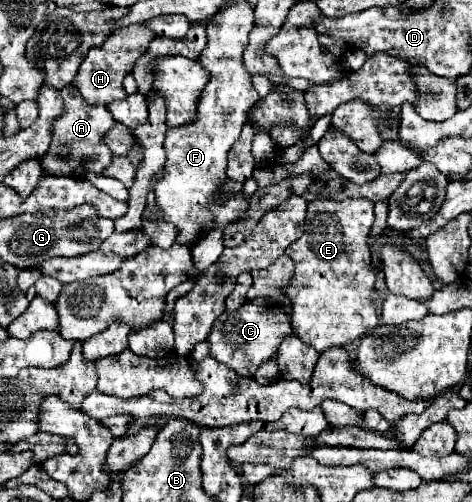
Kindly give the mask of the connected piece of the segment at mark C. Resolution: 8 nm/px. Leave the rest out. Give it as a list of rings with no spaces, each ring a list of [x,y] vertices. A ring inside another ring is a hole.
[[[259,299],[247,300],[246,304],[236,310],[236,312],[224,312],[222,318],[218,318],[218,322],[214,322],[212,326],[212,332],[210,336],[206,338],[208,342],[208,348],[210,348],[210,356],[226,366],[230,366],[232,370],[236,370],[240,376],[254,376],[256,368],[266,362],[280,346],[282,338],[286,338],[286,334],[292,332],[292,326],[290,326],[290,308],[288,306],[274,306],[274,303],[263,302],[261,306]]]

